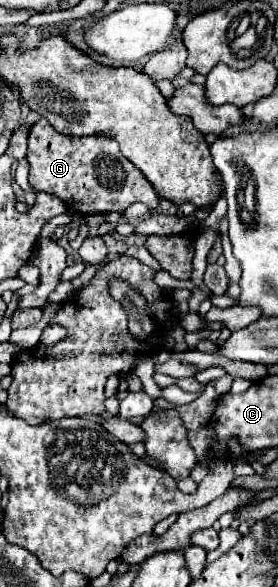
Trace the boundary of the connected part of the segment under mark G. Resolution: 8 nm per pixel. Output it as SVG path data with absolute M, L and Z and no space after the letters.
M44 117L32 125L28 135L28 163L30 163L30 187L60 197L72 213L112 213L122 211L132 203L146 203L150 211L156 211L160 197L148 179L138 171L124 155L120 155L118 143L110 137L84 137L74 139L58 133Z

